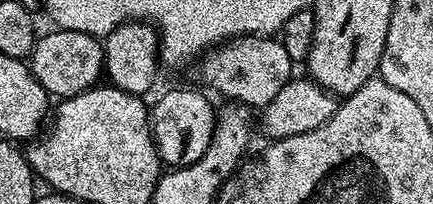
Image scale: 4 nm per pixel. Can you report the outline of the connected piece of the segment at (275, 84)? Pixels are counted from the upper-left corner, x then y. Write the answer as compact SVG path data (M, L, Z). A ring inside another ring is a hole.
M263 35L234 37L213 48L200 62L200 79L209 92L217 91L225 95L225 100L244 103L253 109L267 107L281 91L282 85L286 85L294 75L292 58L280 44L279 38Z

